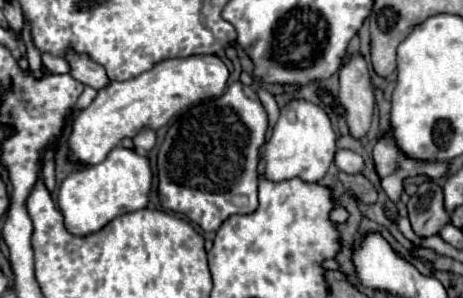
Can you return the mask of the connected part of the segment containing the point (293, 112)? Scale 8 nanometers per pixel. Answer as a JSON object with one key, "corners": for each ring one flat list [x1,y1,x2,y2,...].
{"corners":[[290,101,280,109,280,117,272,127,272,135,260,147,260,157,266,163,264,177,270,181,282,181,298,177,306,183,318,183,336,153,336,133,332,129,330,117,314,103,308,101]]}

